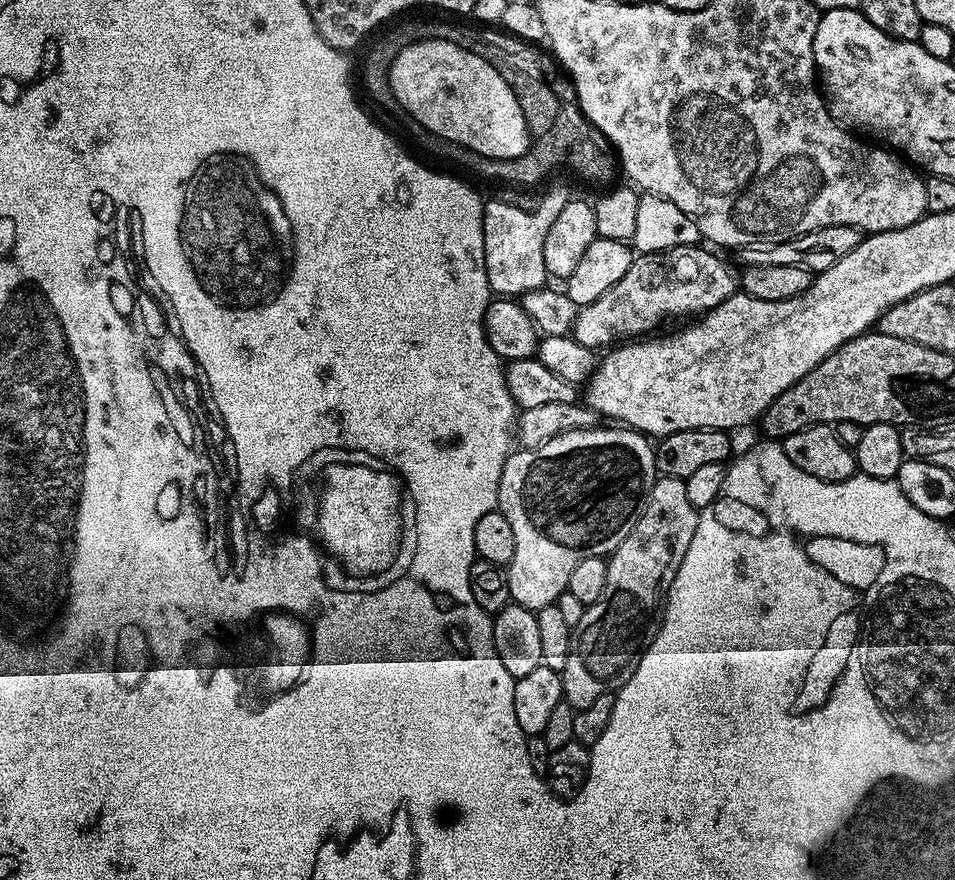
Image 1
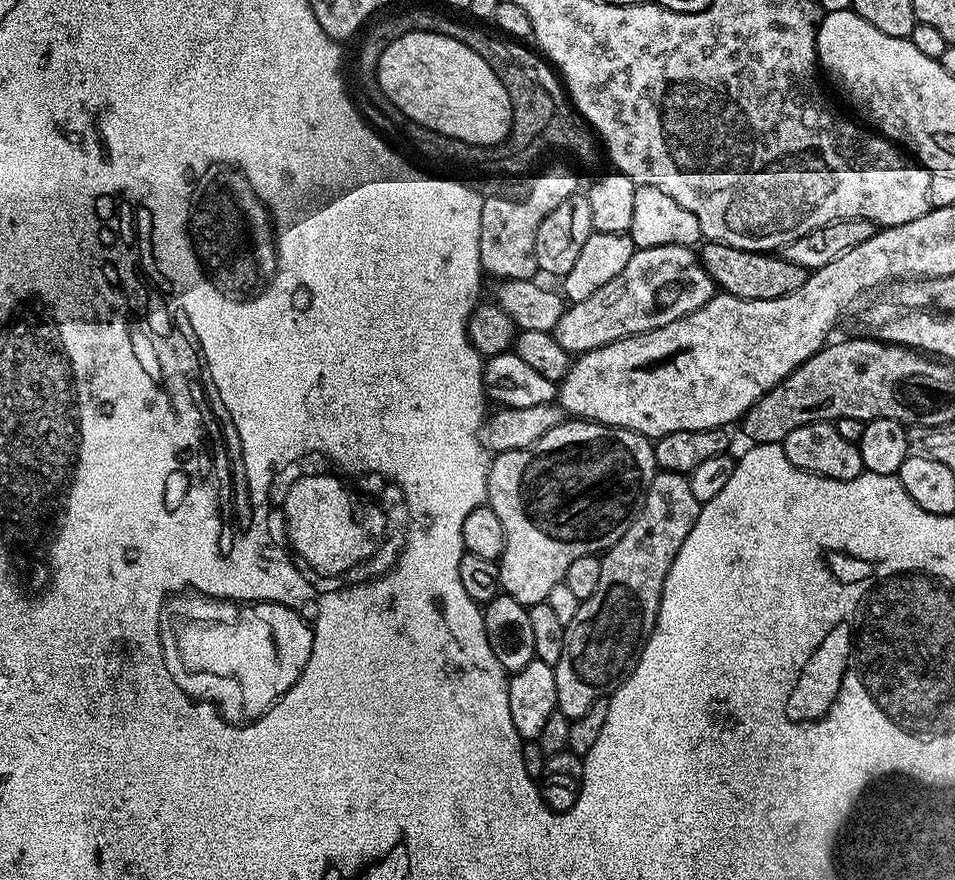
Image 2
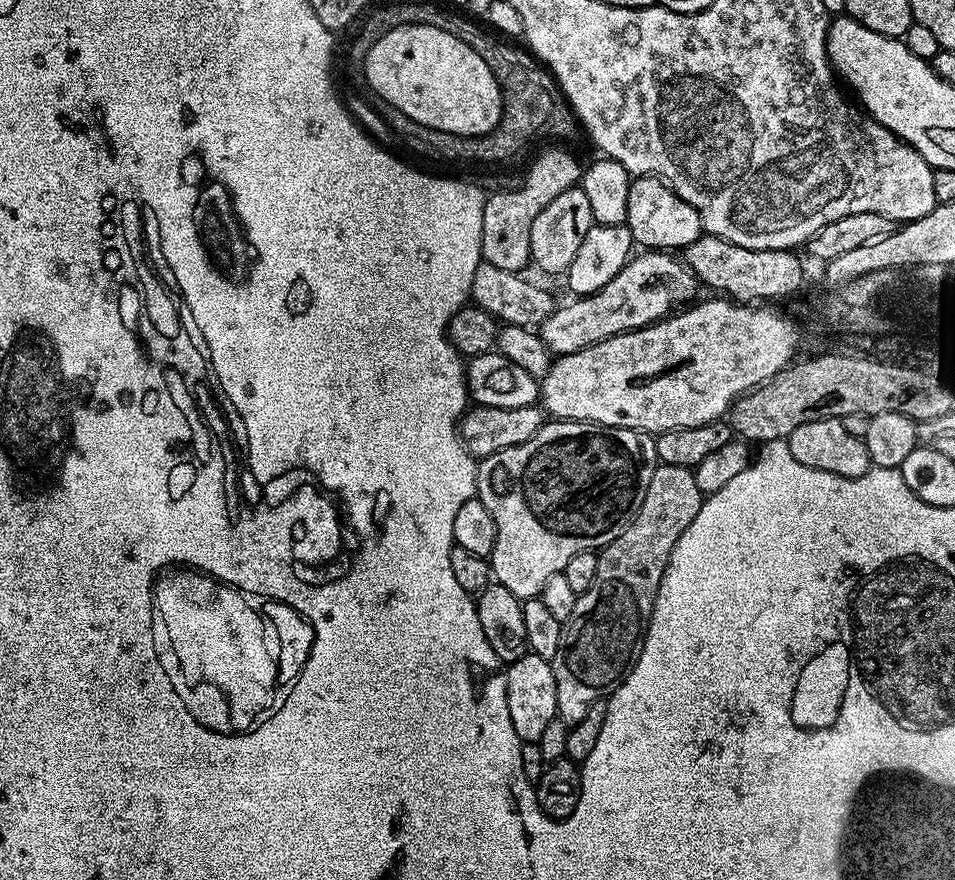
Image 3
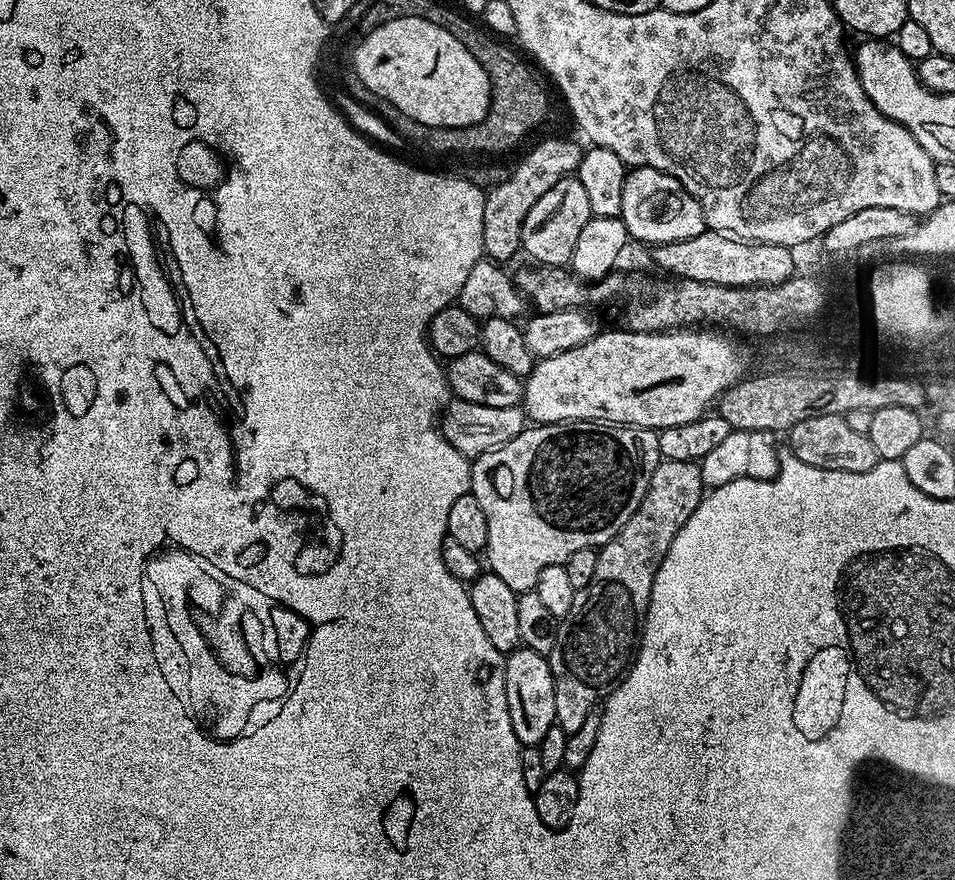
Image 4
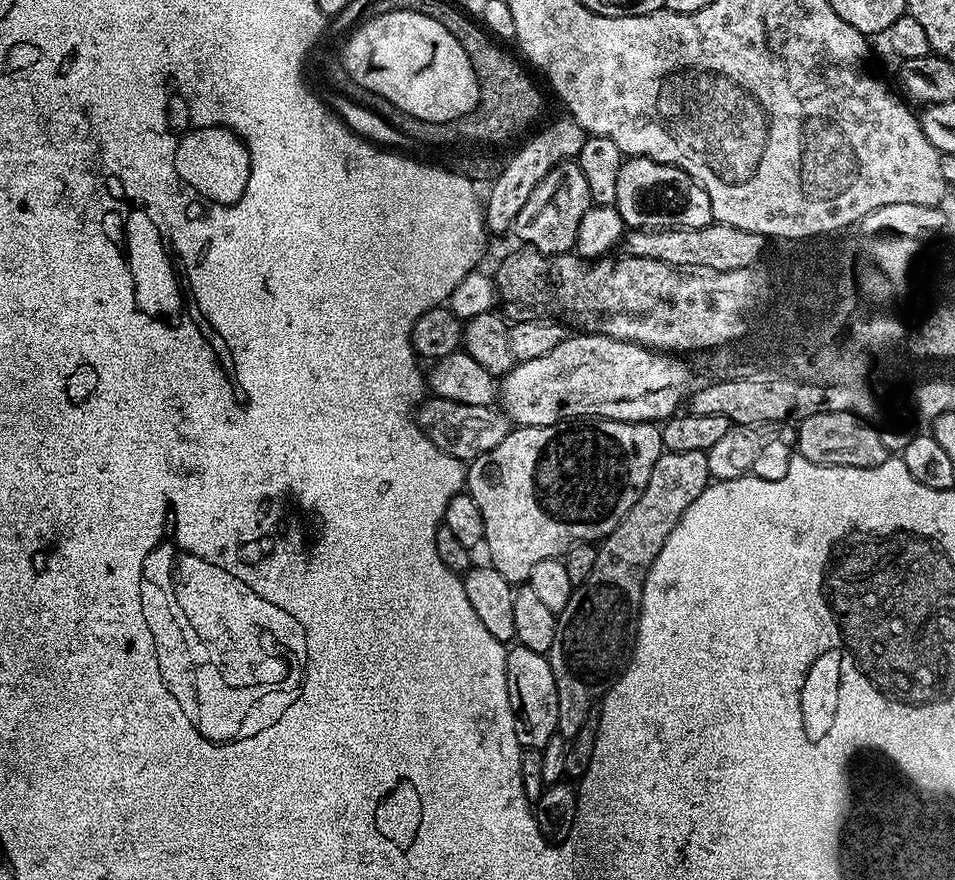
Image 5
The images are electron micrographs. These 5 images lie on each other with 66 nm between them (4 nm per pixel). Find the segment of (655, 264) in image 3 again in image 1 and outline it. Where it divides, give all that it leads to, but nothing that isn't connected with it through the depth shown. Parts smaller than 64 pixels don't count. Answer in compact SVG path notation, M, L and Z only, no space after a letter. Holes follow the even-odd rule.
M691 244L637 255L630 270L602 298L577 307L570 335L582 346L604 350L617 342L651 333L648 332L651 328L671 316L684 316L687 312L703 314L726 302L726 298L737 295L737 273L732 273L730 265L707 250L712 251L700 244Z

